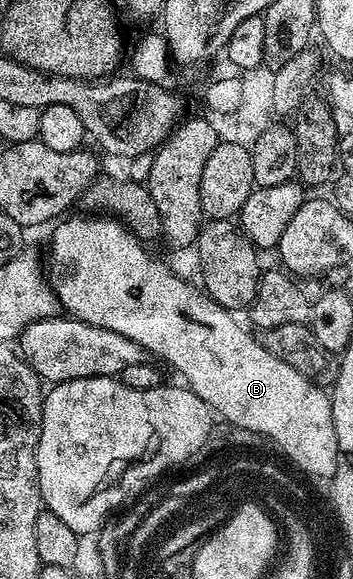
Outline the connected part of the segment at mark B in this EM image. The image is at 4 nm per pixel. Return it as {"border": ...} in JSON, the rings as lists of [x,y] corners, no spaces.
{"border":[[[66,216],[52,226],[49,261],[47,257],[49,288],[68,316],[125,335],[152,356],[154,353],[158,362],[169,361],[170,367],[181,373],[180,380],[202,397],[221,421],[233,418],[242,427],[273,436],[275,443],[280,443],[283,451],[288,451],[305,471],[321,476],[333,469],[333,402],[322,386],[306,379],[295,367],[287,367],[283,359],[275,359],[256,336],[252,337],[233,318],[236,316],[230,310],[212,301],[196,284],[188,285],[183,278],[176,277],[159,258],[152,257],[145,250],[146,242],[131,233],[116,216],[73,216]]]}

